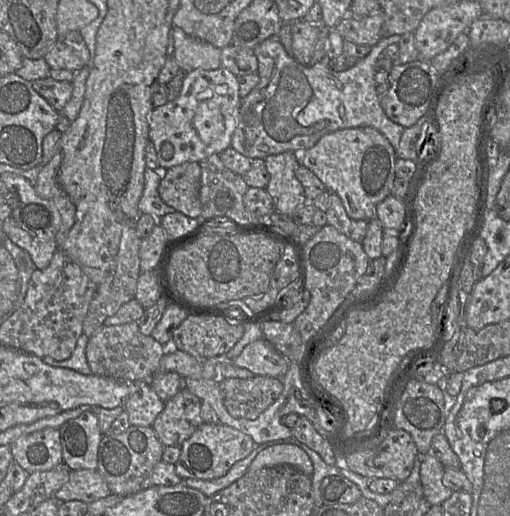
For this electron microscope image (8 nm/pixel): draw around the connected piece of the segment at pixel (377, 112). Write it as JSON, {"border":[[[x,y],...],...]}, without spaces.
{"border":[[[397,34],[381,38],[377,44],[371,47],[371,50],[367,56],[365,56],[362,59],[359,59],[357,63],[351,68],[341,72],[336,72],[330,69],[327,60],[317,62],[316,64],[313,65],[302,65],[293,56],[287,53],[283,44],[279,40],[278,36],[271,36],[265,39],[263,42],[258,44],[253,49],[254,54],[258,60],[257,74],[259,76],[259,82],[246,97],[241,99],[238,124],[231,139],[231,147],[250,159],[260,158],[264,160],[269,155],[279,154],[286,151],[293,151],[293,152],[305,151],[313,147],[323,135],[338,129],[369,126],[381,132],[389,140],[393,148],[397,148],[405,127],[391,121],[385,114],[384,110],[381,107],[381,97],[379,97],[379,95],[376,92],[374,76],[375,73],[377,72],[376,62],[380,58],[383,50],[391,44],[398,44],[400,38],[401,35]]]}

